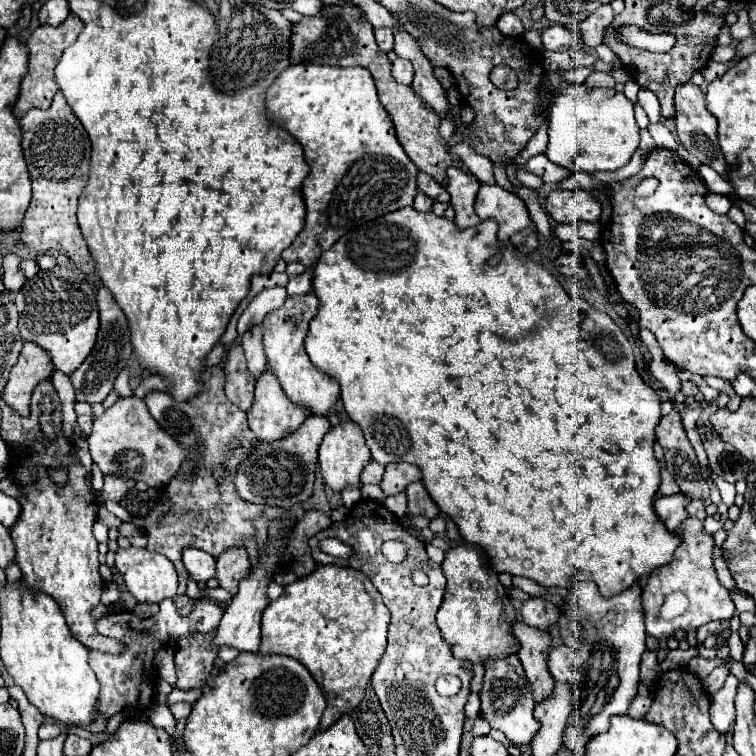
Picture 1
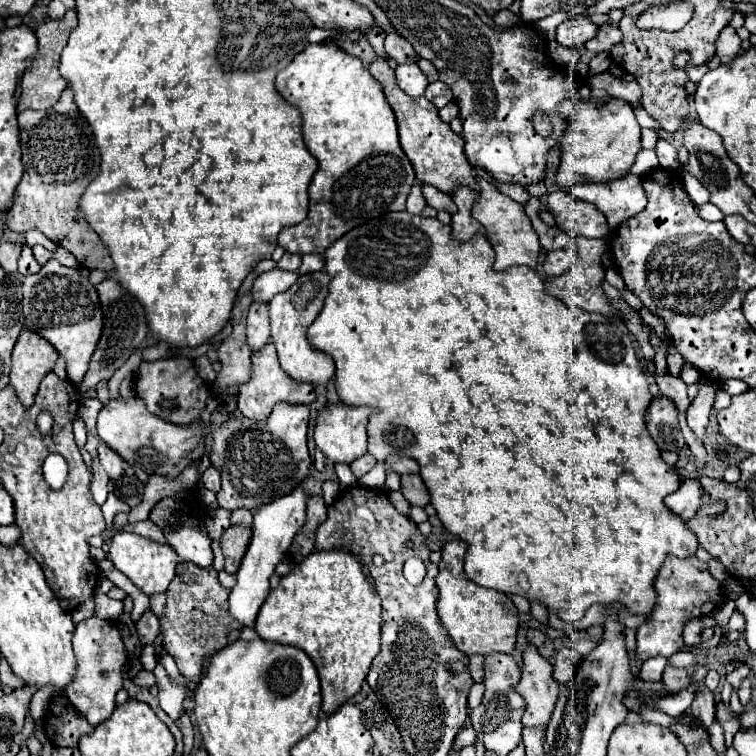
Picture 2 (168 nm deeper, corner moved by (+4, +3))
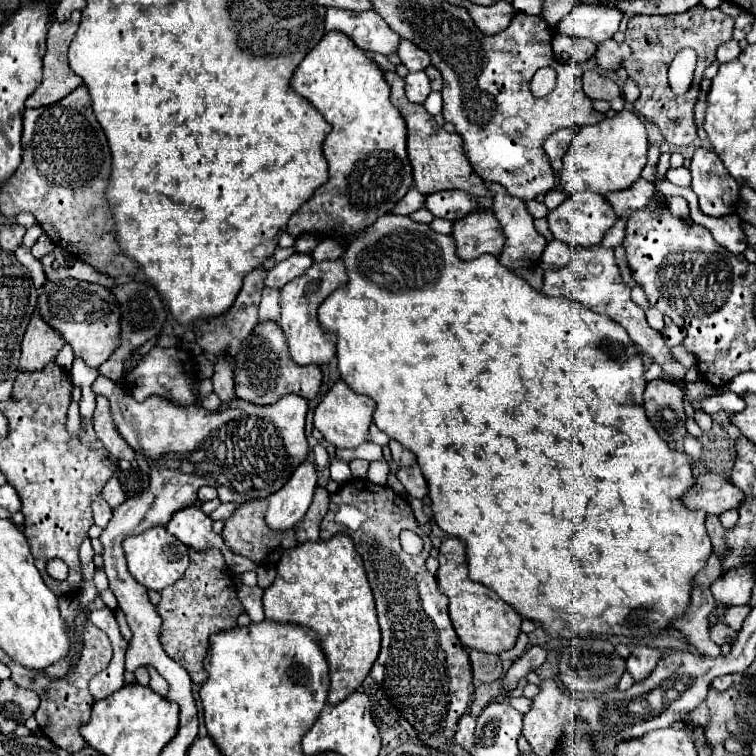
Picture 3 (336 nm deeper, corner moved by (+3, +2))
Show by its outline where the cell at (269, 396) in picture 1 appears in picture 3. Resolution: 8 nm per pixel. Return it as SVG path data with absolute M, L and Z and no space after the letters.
M258 323L250 337L242 341L238 355L234 357L234 389L236 395L248 403L270 405L286 393L296 393L304 399L314 399L320 391L322 371L320 367L298 367L286 351L286 337L276 323Z

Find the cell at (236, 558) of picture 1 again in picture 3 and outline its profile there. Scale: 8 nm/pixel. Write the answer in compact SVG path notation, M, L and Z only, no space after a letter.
M254 499L250 503L246 503L246 505L244 503L238 505L236 511L224 521L224 531L222 531L222 537L224 537L226 545L234 553L238 553L238 555L254 561L256 565L260 565L260 563L276 565L284 549L290 549L290 547L298 545L298 541L294 537L294 529L288 529L288 531L270 531L270 527L266 527L266 521L264 521L266 503L268 503L268 499Z

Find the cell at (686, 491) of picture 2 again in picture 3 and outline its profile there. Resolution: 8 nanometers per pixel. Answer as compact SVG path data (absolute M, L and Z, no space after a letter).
M706 473L696 479L694 491L686 493L684 503L690 509L704 509L710 515L720 515L728 509L738 509L744 501L742 491L730 483L728 477Z

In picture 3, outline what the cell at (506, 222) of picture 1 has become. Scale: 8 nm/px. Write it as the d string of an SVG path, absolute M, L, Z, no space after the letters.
M488 183L488 187L490 187L492 191L496 191L496 197L494 197L494 201L492 201L492 209L494 209L494 215L496 215L496 219L500 221L502 231L504 231L504 235L506 235L506 243L504 243L504 249L502 249L498 261L500 261L504 267L512 269L512 271L536 267L536 265L540 263L540 255L542 255L542 251L544 251L544 247L546 247L546 239L534 229L534 217L528 213L526 203L524 203L522 199L518 199L518 197L512 197L502 185Z

